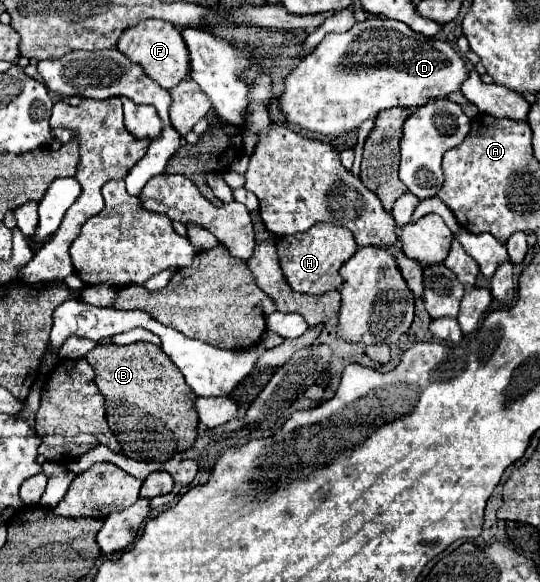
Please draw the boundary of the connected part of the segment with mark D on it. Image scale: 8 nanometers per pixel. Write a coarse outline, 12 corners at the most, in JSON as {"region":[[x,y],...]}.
{"region":[[368,17],[284,79],[286,125],[338,137],[458,91],[448,41]]}

